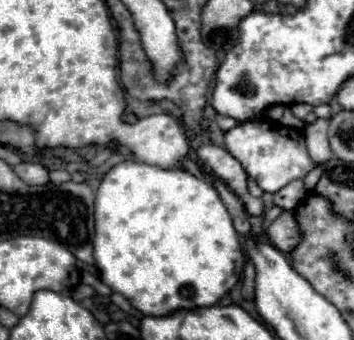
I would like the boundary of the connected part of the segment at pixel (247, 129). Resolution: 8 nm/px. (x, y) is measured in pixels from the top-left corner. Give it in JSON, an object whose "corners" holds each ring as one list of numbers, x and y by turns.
{"corners":[[253,119,237,123,233,129,223,133,225,149,243,165,247,175,257,181,257,185,267,193,277,193,293,179,303,179,315,165,307,155,305,137,301,129,289,129,275,125,273,121]]}

